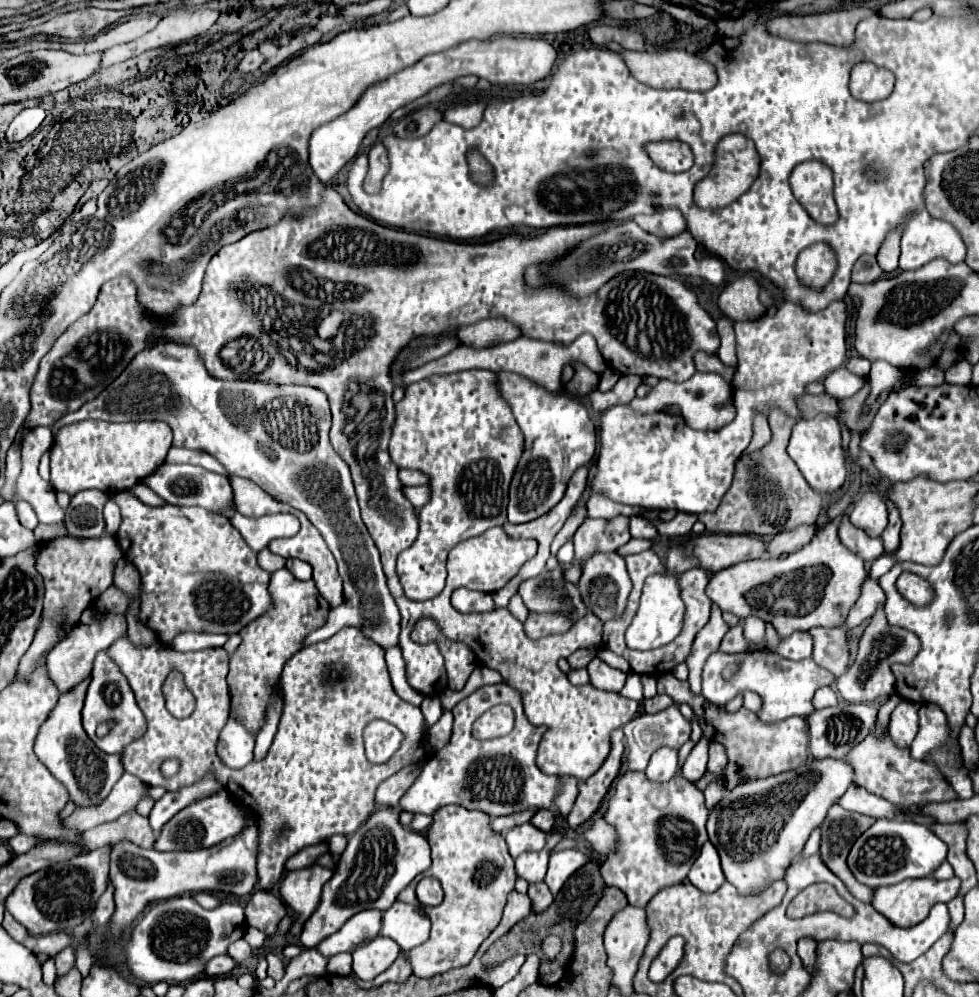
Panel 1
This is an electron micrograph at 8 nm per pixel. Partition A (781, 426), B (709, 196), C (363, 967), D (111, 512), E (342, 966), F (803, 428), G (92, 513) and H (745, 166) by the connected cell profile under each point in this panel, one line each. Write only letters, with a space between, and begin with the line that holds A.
A
B H
C
D
E
F
G

